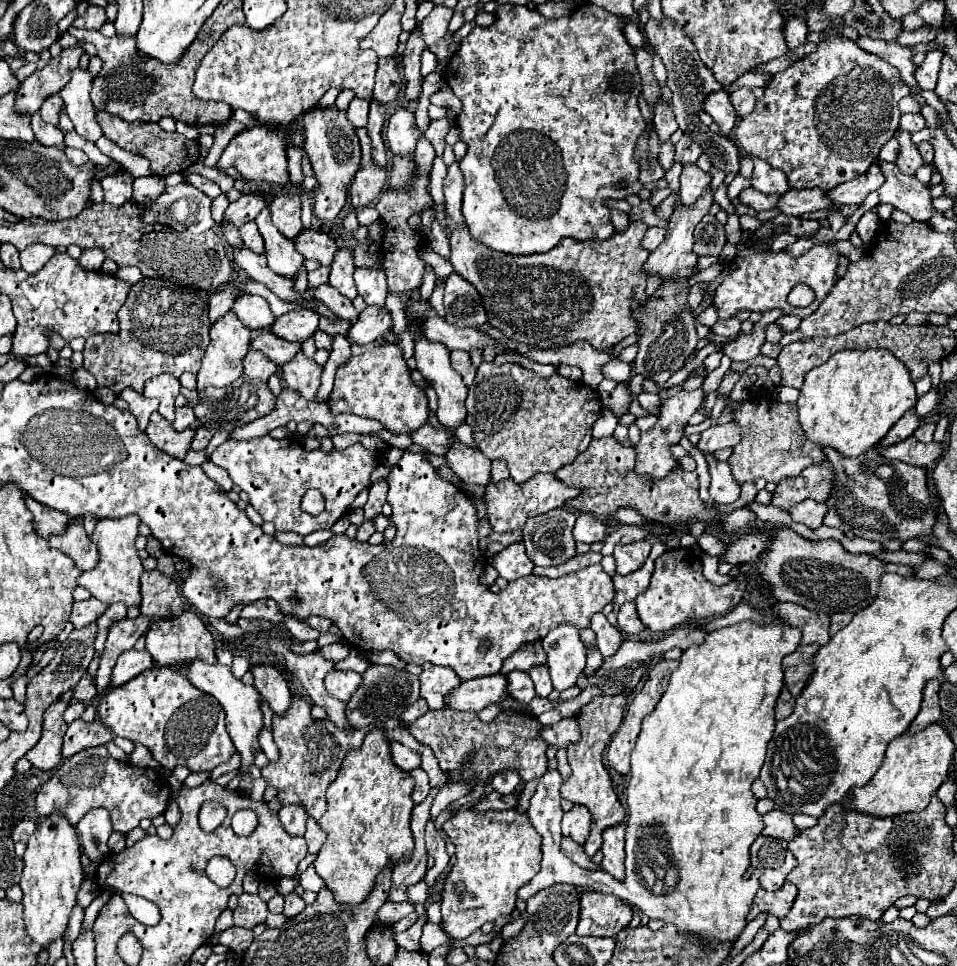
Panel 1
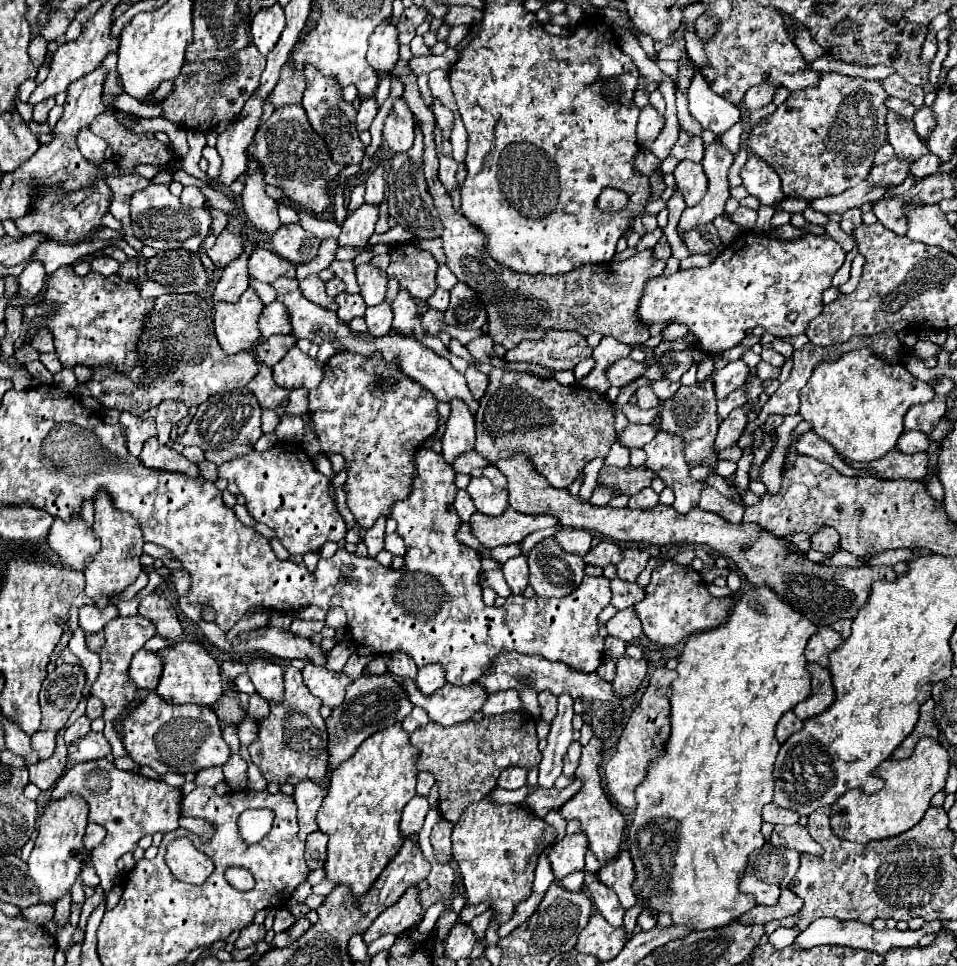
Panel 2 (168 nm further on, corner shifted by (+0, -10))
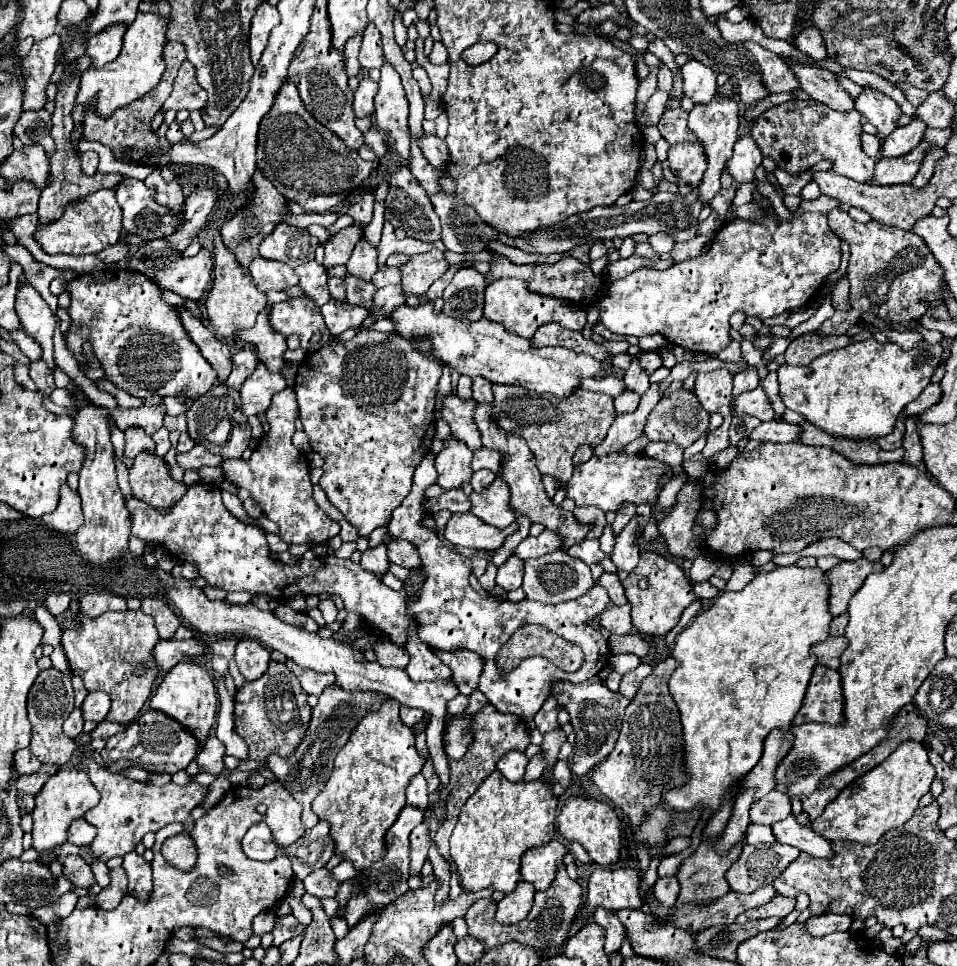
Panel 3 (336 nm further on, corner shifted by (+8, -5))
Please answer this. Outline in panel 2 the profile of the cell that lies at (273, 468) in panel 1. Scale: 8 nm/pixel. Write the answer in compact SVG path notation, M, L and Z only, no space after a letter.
M280 442L278 446L272 446L266 452L254 450L246 456L240 456L236 460L220 464L218 466L218 478L226 478L228 482L234 482L240 488L240 494L246 498L246 508L248 508L250 516L256 522L270 526L276 532L276 536L280 538L282 546L290 554L316 552L322 548L324 542L338 542L346 536L346 522L344 522L342 514L338 512L334 498L328 492L330 480L314 468L312 460L308 458L308 454L302 448L290 450L290 448L286 448L285 443Z

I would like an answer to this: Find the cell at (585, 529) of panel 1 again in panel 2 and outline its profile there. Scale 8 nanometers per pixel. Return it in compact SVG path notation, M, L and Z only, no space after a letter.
M564 528L564 530L556 532L556 540L566 552L584 556L584 554L588 554L588 548L590 548L590 542L592 542L592 534L588 530Z

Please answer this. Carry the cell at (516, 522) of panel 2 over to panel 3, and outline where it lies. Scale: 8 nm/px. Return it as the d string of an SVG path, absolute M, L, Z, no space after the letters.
M454 513L452 519L446 523L444 537L452 545L468 547L468 549L498 549L502 547L504 539L512 535L518 529L516 523L512 527L506 527L504 531L496 531L496 527L488 527L476 519L472 513Z

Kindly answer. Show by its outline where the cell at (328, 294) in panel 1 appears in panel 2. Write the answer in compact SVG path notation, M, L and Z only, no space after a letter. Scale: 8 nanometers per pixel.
M316 274L308 276L306 280L300 280L300 290L304 292L304 296L306 296L310 302L314 302L314 304L318 304L318 306L322 306L322 308L330 308L332 302L334 302L334 298L330 298L330 296L326 294L324 282L322 282Z

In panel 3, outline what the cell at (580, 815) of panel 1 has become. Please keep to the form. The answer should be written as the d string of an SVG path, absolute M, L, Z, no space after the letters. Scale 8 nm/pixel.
M558 839L550 841L544 847L528 849L522 855L522 863L520 863L522 881L532 883L536 891L548 889L552 879L556 877L556 863L560 863L566 853L568 849Z

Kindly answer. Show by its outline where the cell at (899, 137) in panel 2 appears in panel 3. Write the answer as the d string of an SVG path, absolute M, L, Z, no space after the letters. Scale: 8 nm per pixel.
M864 85L862 93L856 97L856 109L872 123L876 125L878 133L882 137L888 137L896 129L896 119L902 115L900 107L886 97L884 93Z

